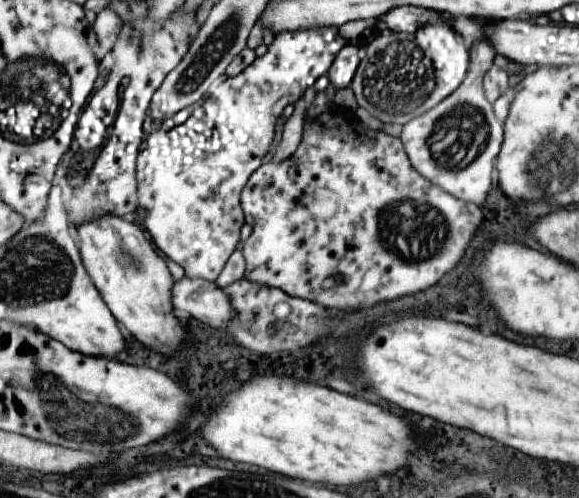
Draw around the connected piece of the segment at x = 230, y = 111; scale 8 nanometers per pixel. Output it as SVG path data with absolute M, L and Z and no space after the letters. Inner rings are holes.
M311 27L275 32L273 41L262 57L256 57L241 73L227 77L216 89L211 90L181 125L173 125L168 131L156 125L144 138L134 172L136 205L144 214L140 225L149 232L163 258L179 265L184 276L215 282L220 275L237 247L244 224L240 192L269 152L276 120L286 105L293 105L307 87L329 70L336 54L346 44L335 28Z

